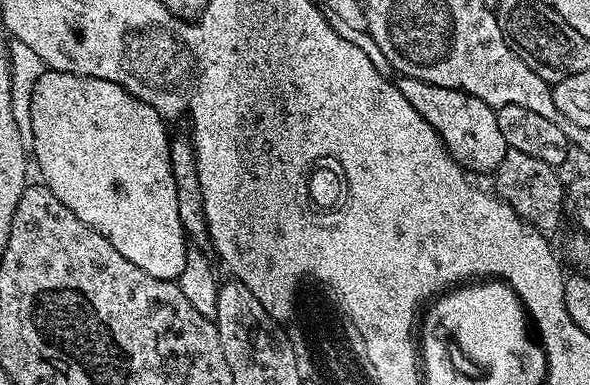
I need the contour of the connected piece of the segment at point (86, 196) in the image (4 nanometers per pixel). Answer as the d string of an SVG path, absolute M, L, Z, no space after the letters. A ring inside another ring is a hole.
M46 70L32 89L32 159L38 162L45 183L84 225L96 229L128 261L140 265L152 277L177 280L186 264L188 239L178 220L178 202L170 164L167 120L144 101L132 97L120 85L103 79L85 79L63 71Z

